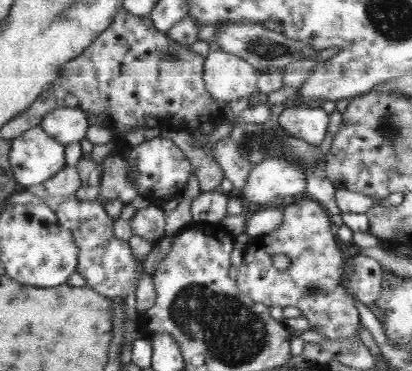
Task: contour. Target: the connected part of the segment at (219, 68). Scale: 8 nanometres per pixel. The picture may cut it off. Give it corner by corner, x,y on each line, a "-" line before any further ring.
224,50
210,51
204,57
204,86
222,105
251,97
259,74
248,61

